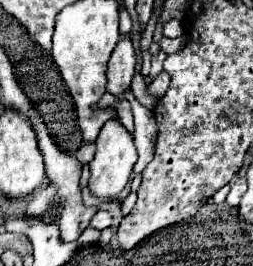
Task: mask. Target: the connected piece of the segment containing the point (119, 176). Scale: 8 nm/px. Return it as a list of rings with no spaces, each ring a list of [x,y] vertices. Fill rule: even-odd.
[[[109,119],[97,141],[97,151],[95,151],[95,159],[89,163],[89,171],[91,171],[91,181],[89,181],[89,189],[93,195],[97,197],[119,197],[119,193],[123,191],[123,187],[127,185],[129,181],[129,175],[137,163],[137,151],[135,151],[135,143],[133,143],[133,137],[131,133],[121,125],[121,121],[115,121],[115,119]]]

